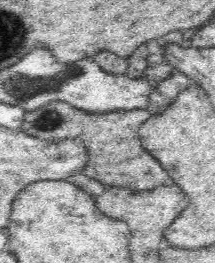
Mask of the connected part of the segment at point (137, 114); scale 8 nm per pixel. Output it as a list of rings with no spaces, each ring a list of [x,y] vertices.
[[[52,101],[36,110],[25,111],[21,130],[44,141],[80,138],[90,156],[90,162],[86,164],[90,170],[84,170],[86,176],[110,186],[148,190],[156,186],[170,186],[174,182],[160,162],[146,152],[138,138],[138,128],[151,115],[147,108],[89,113],[64,101]]]

